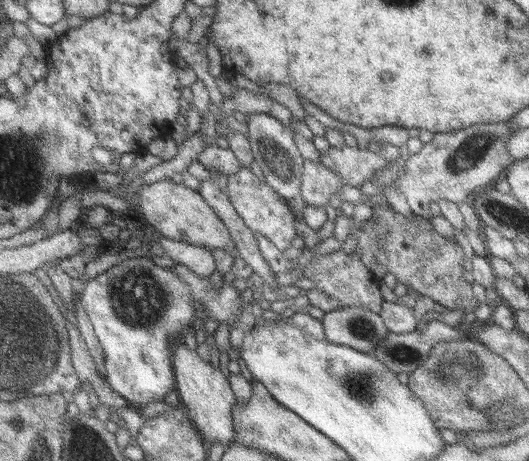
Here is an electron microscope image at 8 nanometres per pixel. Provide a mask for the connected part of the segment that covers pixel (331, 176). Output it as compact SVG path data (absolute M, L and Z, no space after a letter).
M305 162L302 171L302 194L299 197L306 205L321 207L328 205L329 199L344 187L340 178L323 166L321 162Z

